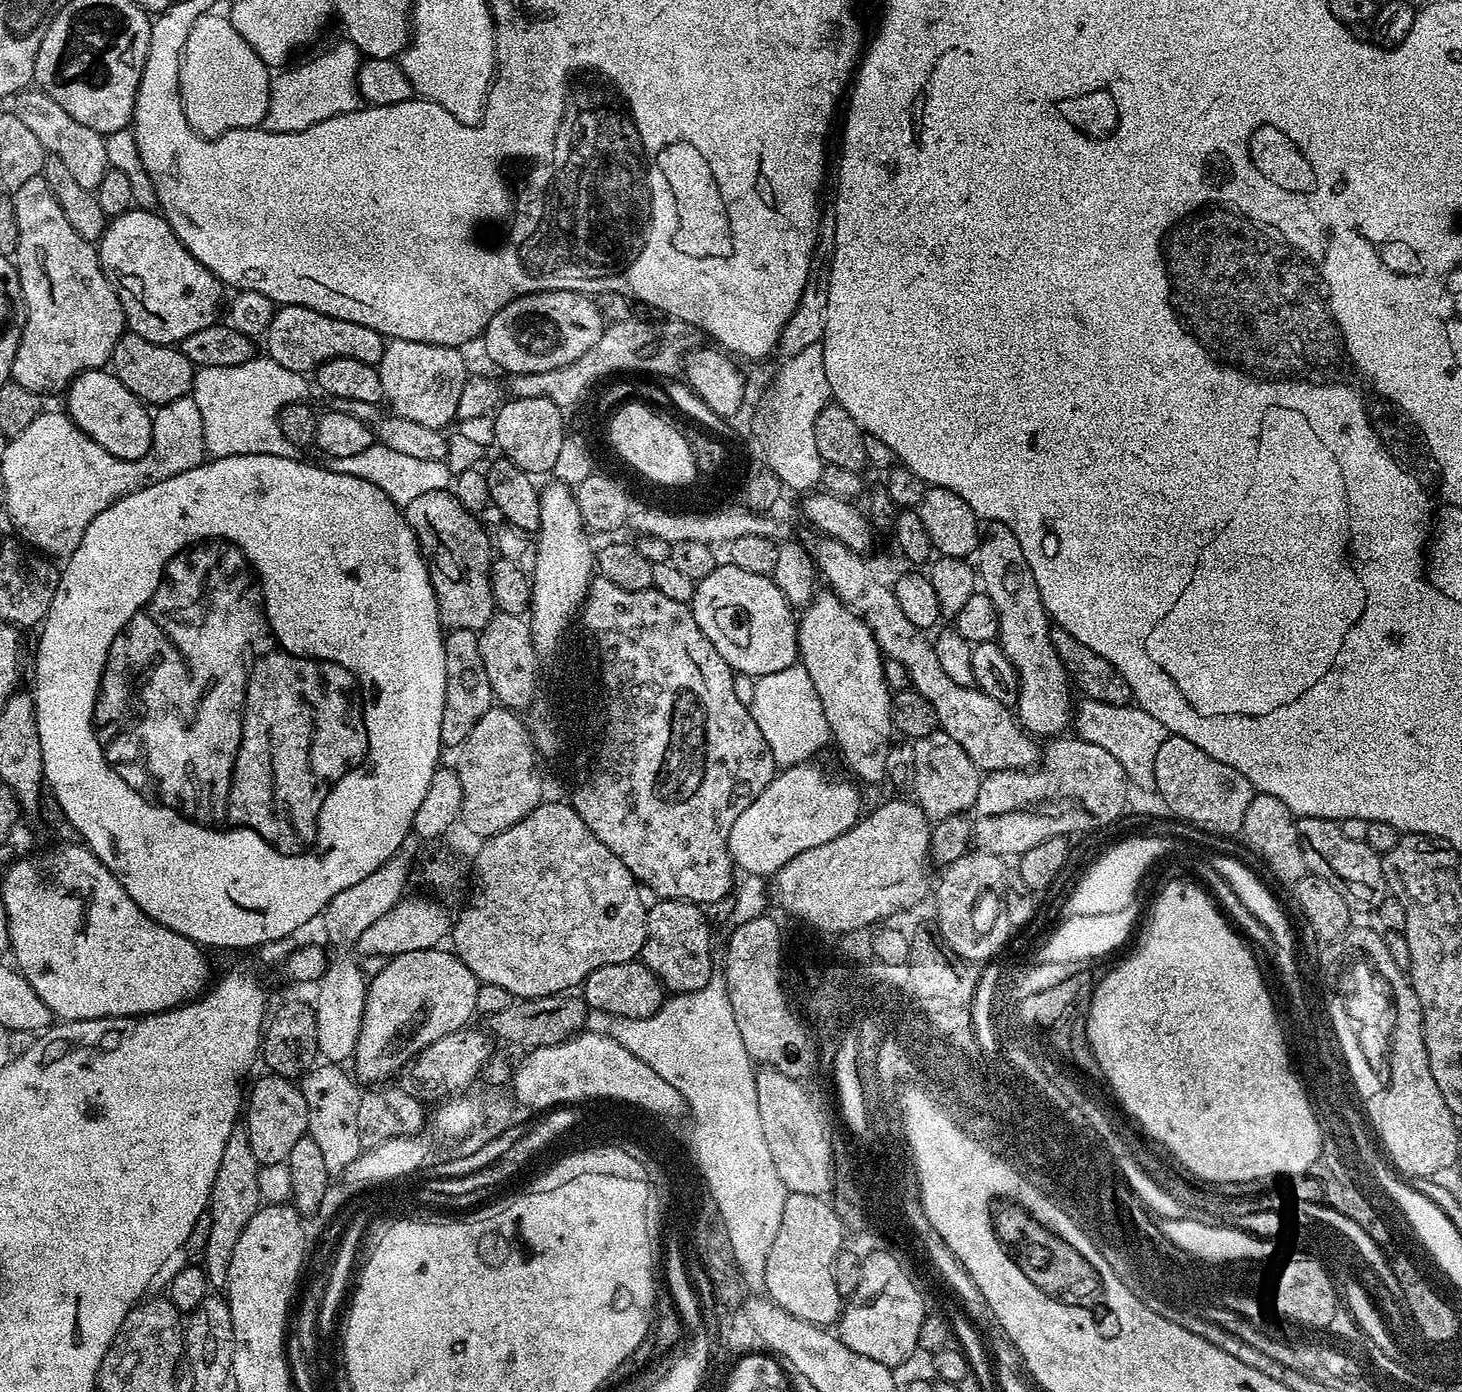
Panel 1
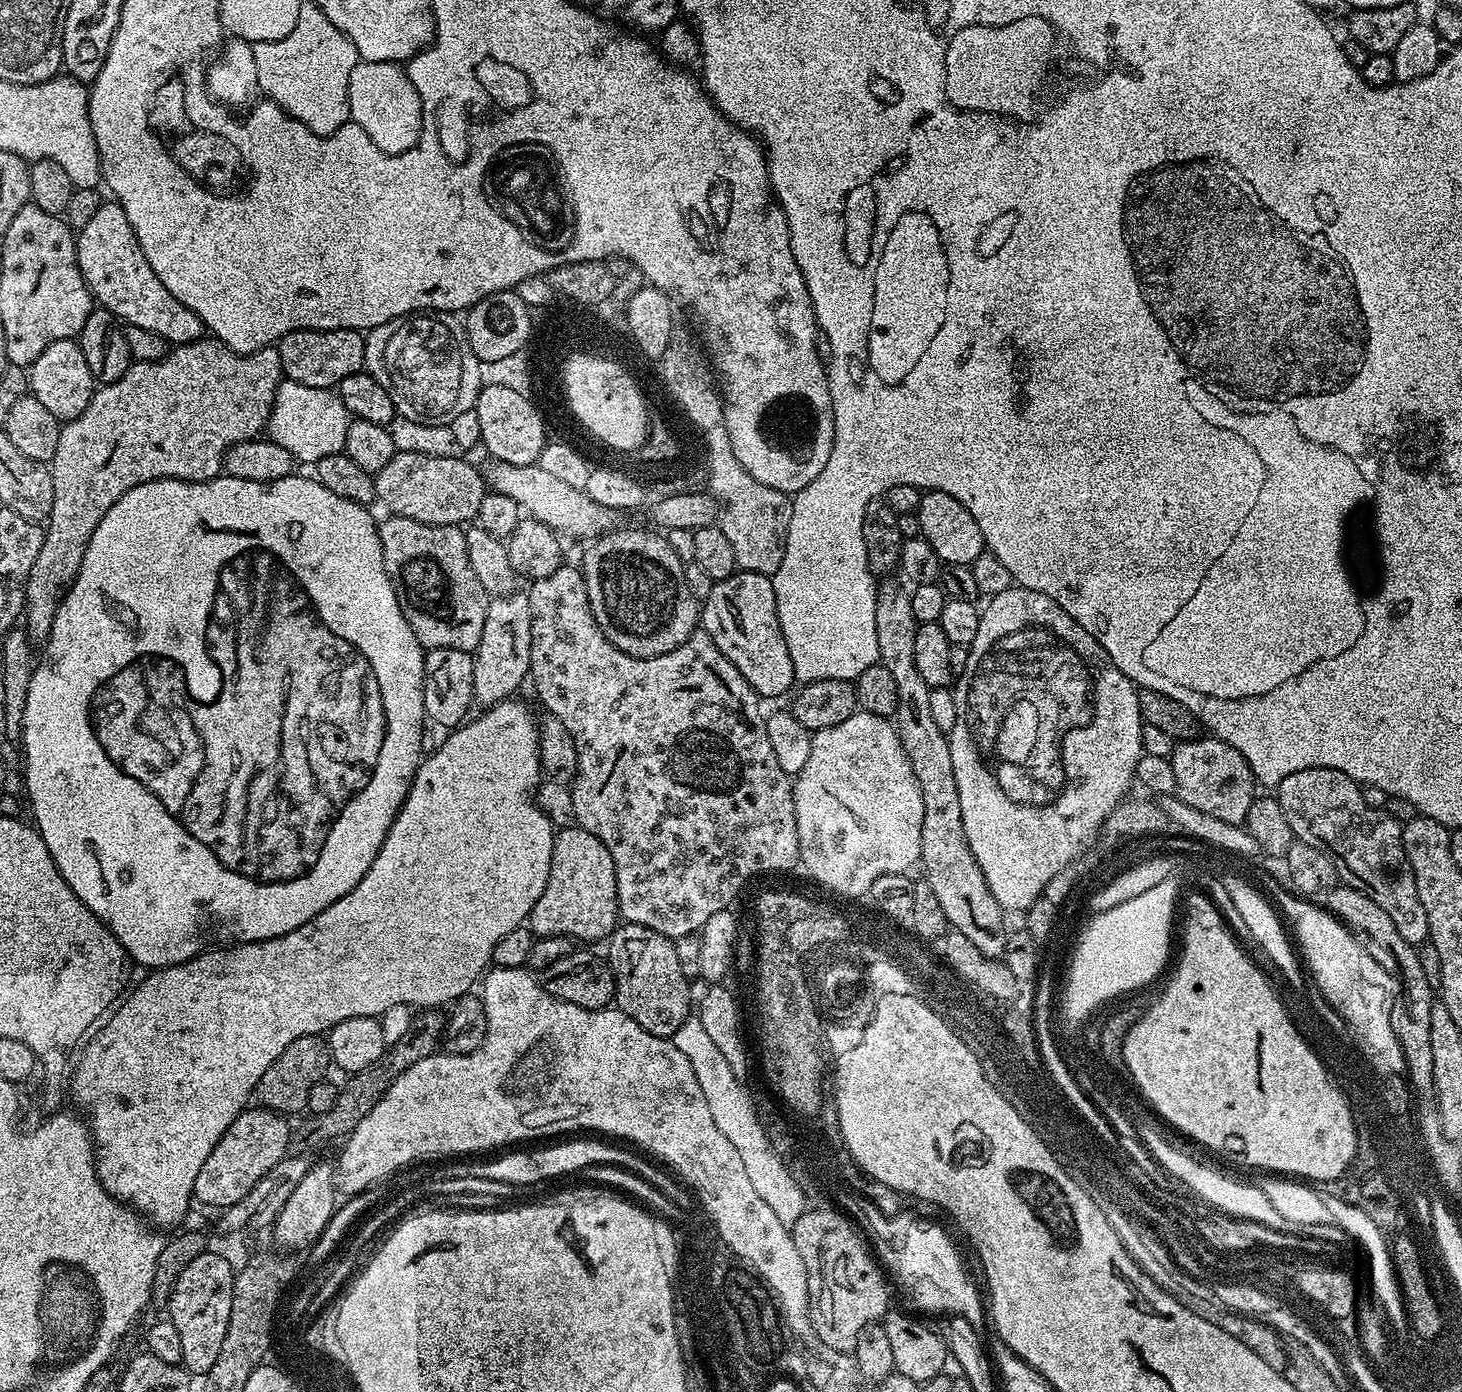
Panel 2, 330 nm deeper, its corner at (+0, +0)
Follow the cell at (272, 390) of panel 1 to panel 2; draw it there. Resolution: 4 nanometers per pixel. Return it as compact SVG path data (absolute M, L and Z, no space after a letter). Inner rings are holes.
M285 378L276 391L266 432L278 446L290 450L301 465L314 466L330 454L343 452L349 423L346 406L333 389L302 386Z

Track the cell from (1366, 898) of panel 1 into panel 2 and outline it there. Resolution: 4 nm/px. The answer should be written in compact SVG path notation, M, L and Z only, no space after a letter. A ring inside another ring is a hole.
M1311 768L1298 770L1298 774L1290 774L1275 785L1274 797L1280 803L1282 814L1289 823L1293 837L1306 846L1314 846L1314 850L1322 850L1330 862L1334 862L1334 870L1347 887L1366 894L1366 898L1374 898L1382 910L1394 922L1398 934L1406 938L1414 946L1420 946L1428 940L1428 923L1426 910L1418 898L1418 886L1414 886L1414 870L1410 870L1410 862L1406 858L1406 850L1402 842L1402 824L1395 821L1383 808L1366 806L1364 788L1351 780L1342 770L1329 768Z

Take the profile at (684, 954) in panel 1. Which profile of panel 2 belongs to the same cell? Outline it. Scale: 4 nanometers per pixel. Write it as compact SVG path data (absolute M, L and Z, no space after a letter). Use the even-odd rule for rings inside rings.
M621 923L610 936L607 937L608 956L606 963L616 977L615 1007L625 1012L642 1030L646 1030L655 1036L670 1038L689 1019L688 1012L688 986L690 980L684 976L681 963L675 950L674 940L671 936L663 936L658 930L650 930L646 926Z

